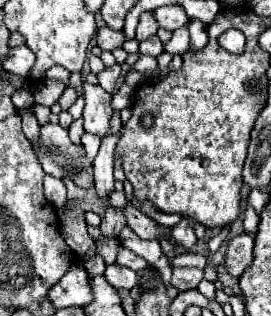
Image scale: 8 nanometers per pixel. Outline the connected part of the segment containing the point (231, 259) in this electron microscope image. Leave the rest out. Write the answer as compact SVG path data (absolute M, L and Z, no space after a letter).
M240 234L234 236L228 244L228 252L224 256L224 266L232 278L240 278L240 274L252 264L254 258L254 236Z

